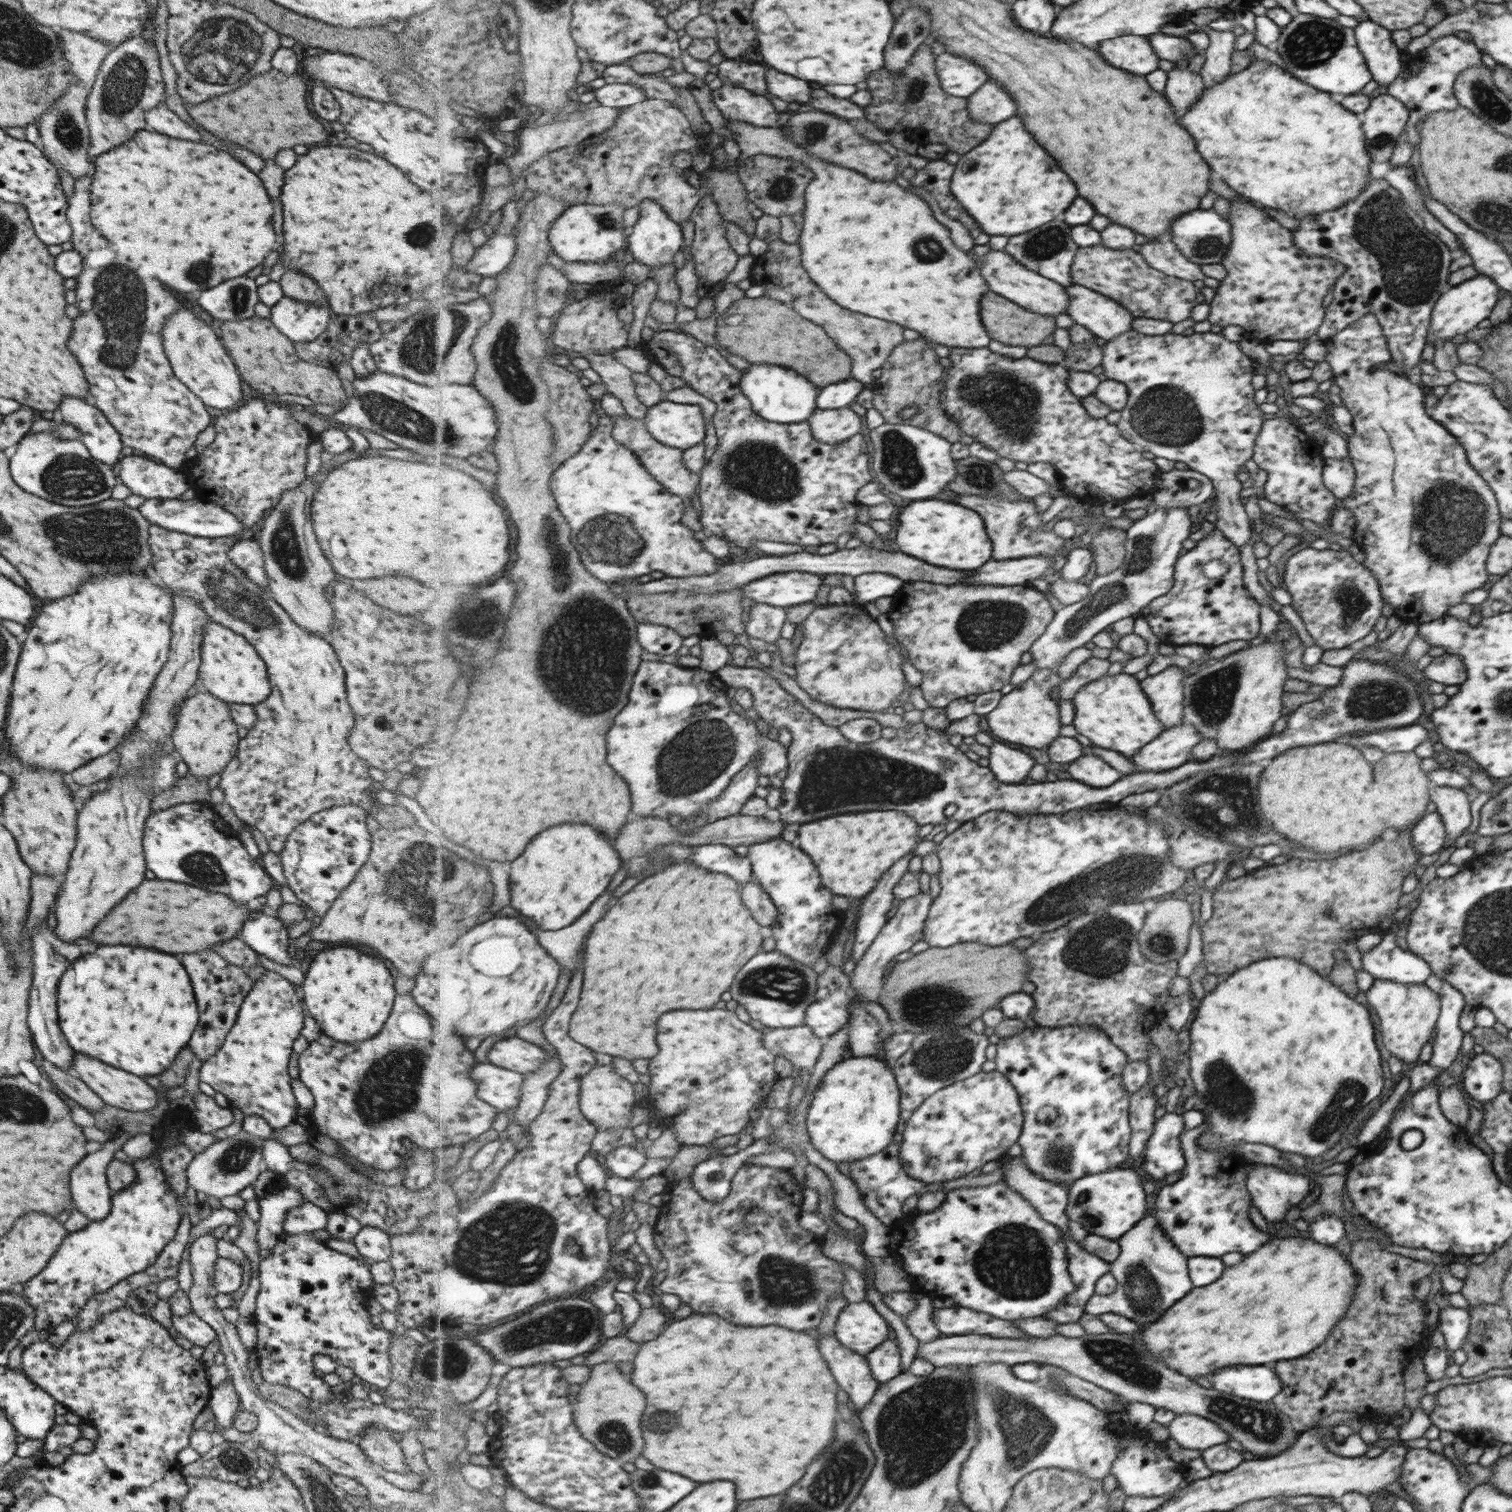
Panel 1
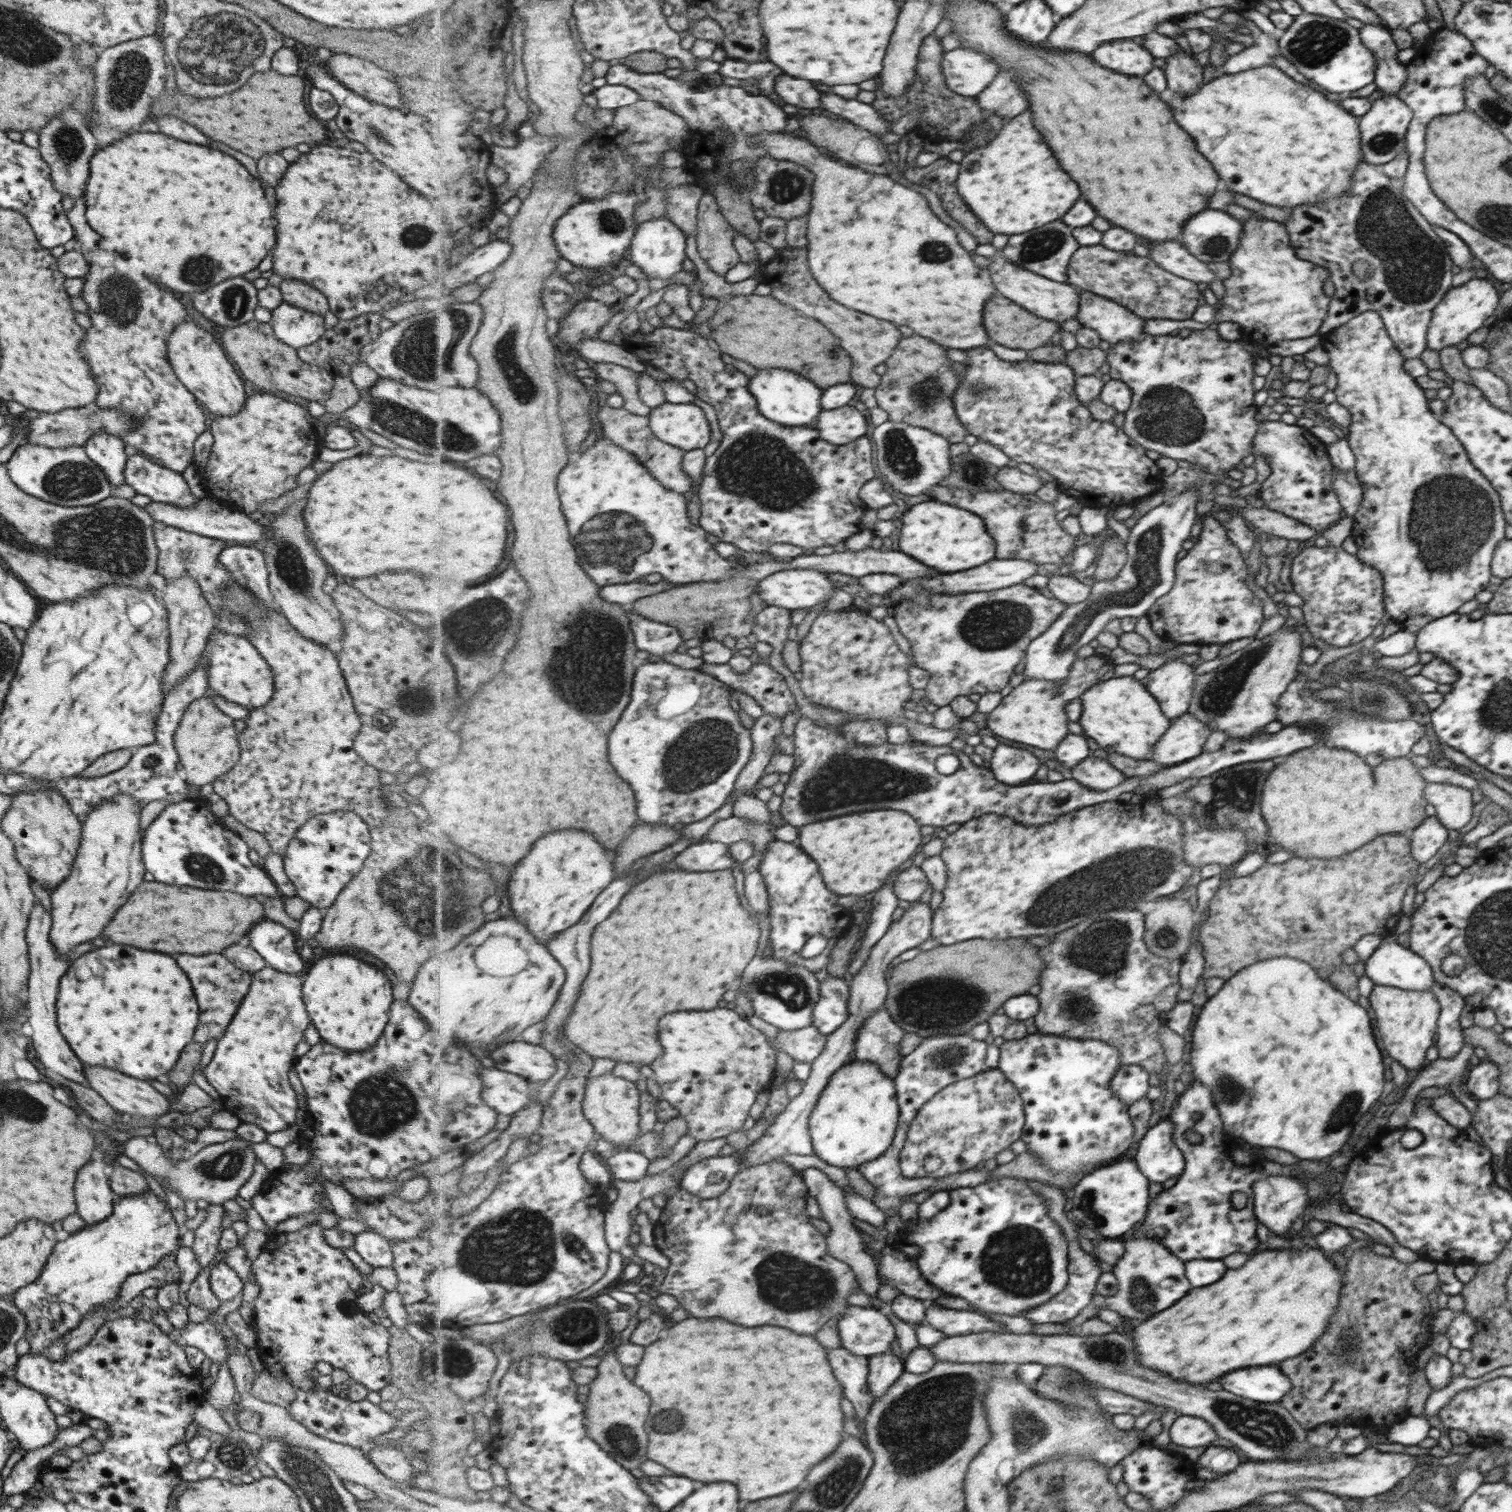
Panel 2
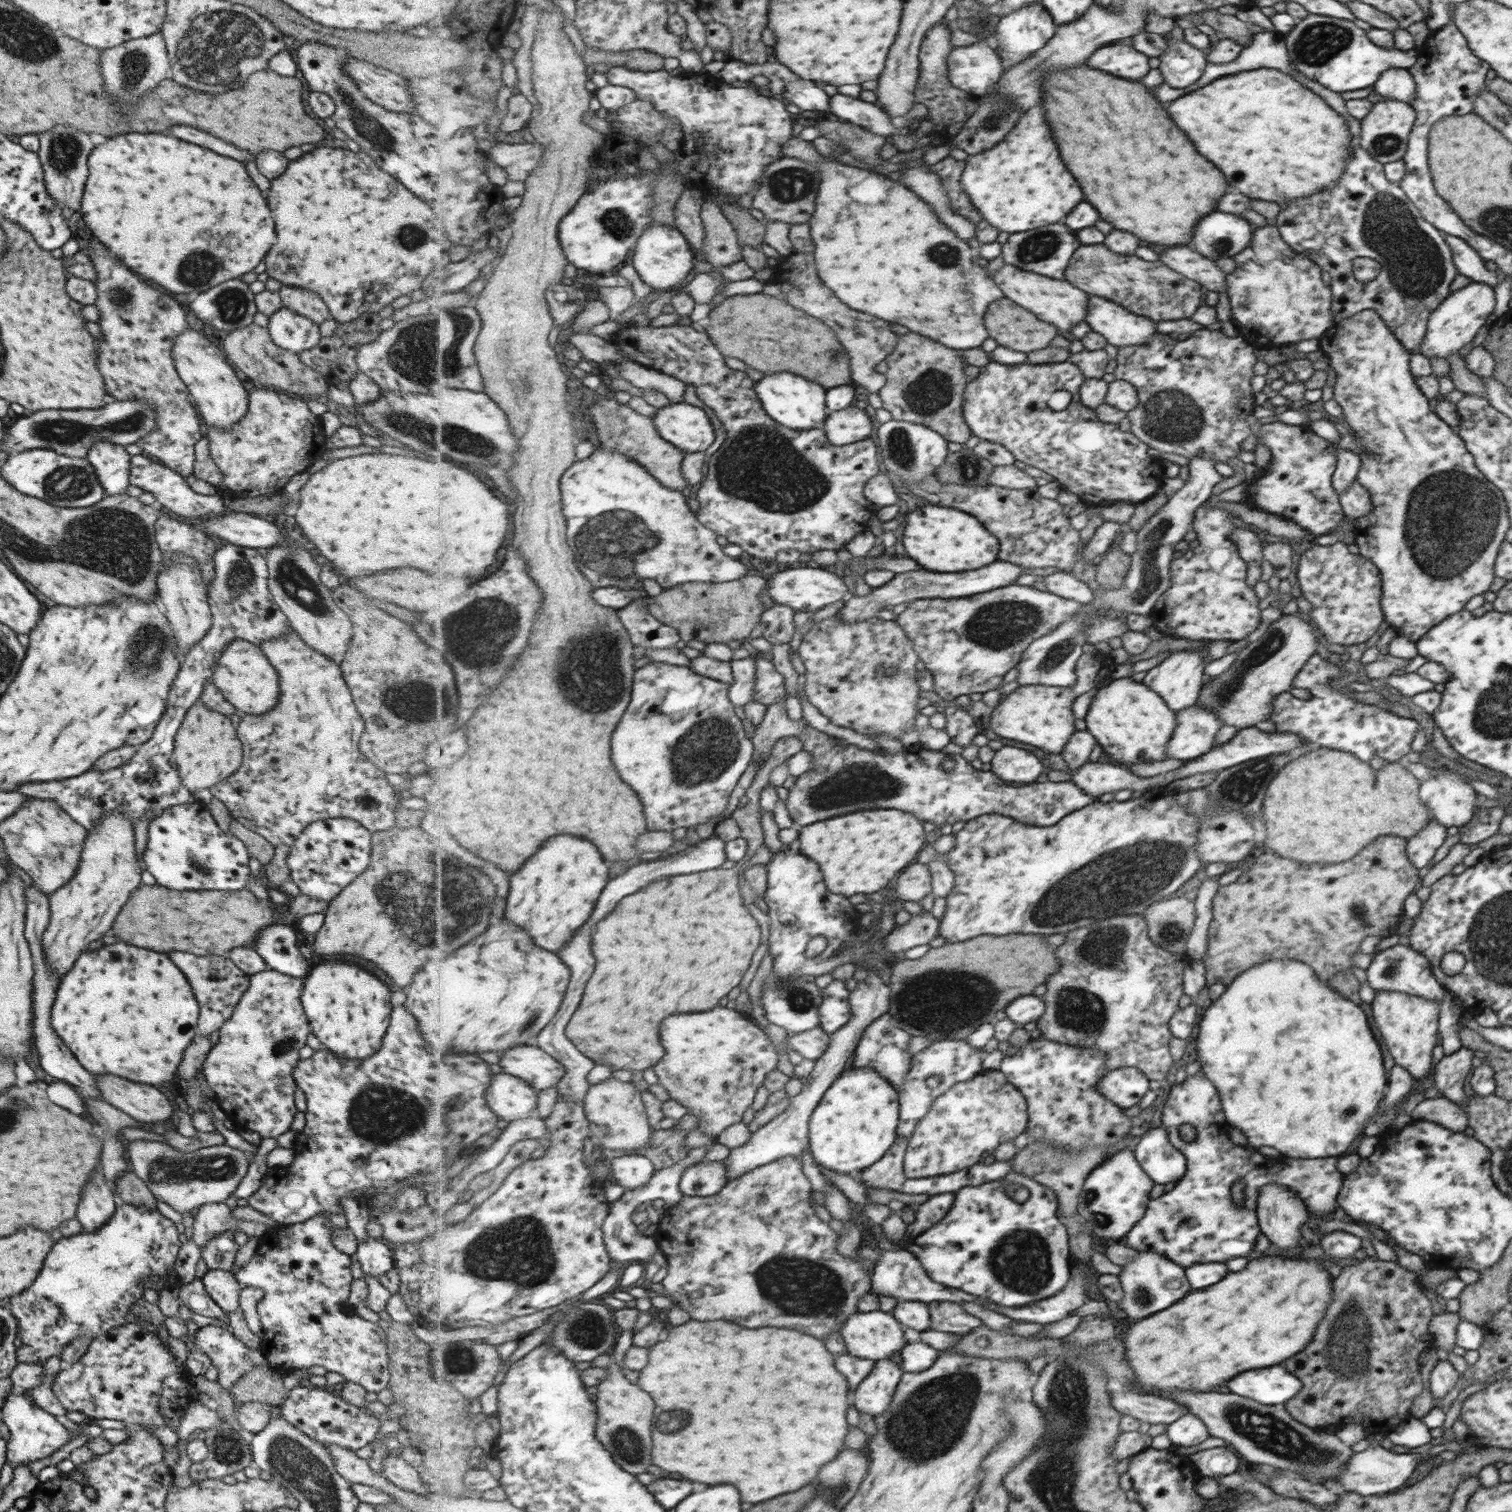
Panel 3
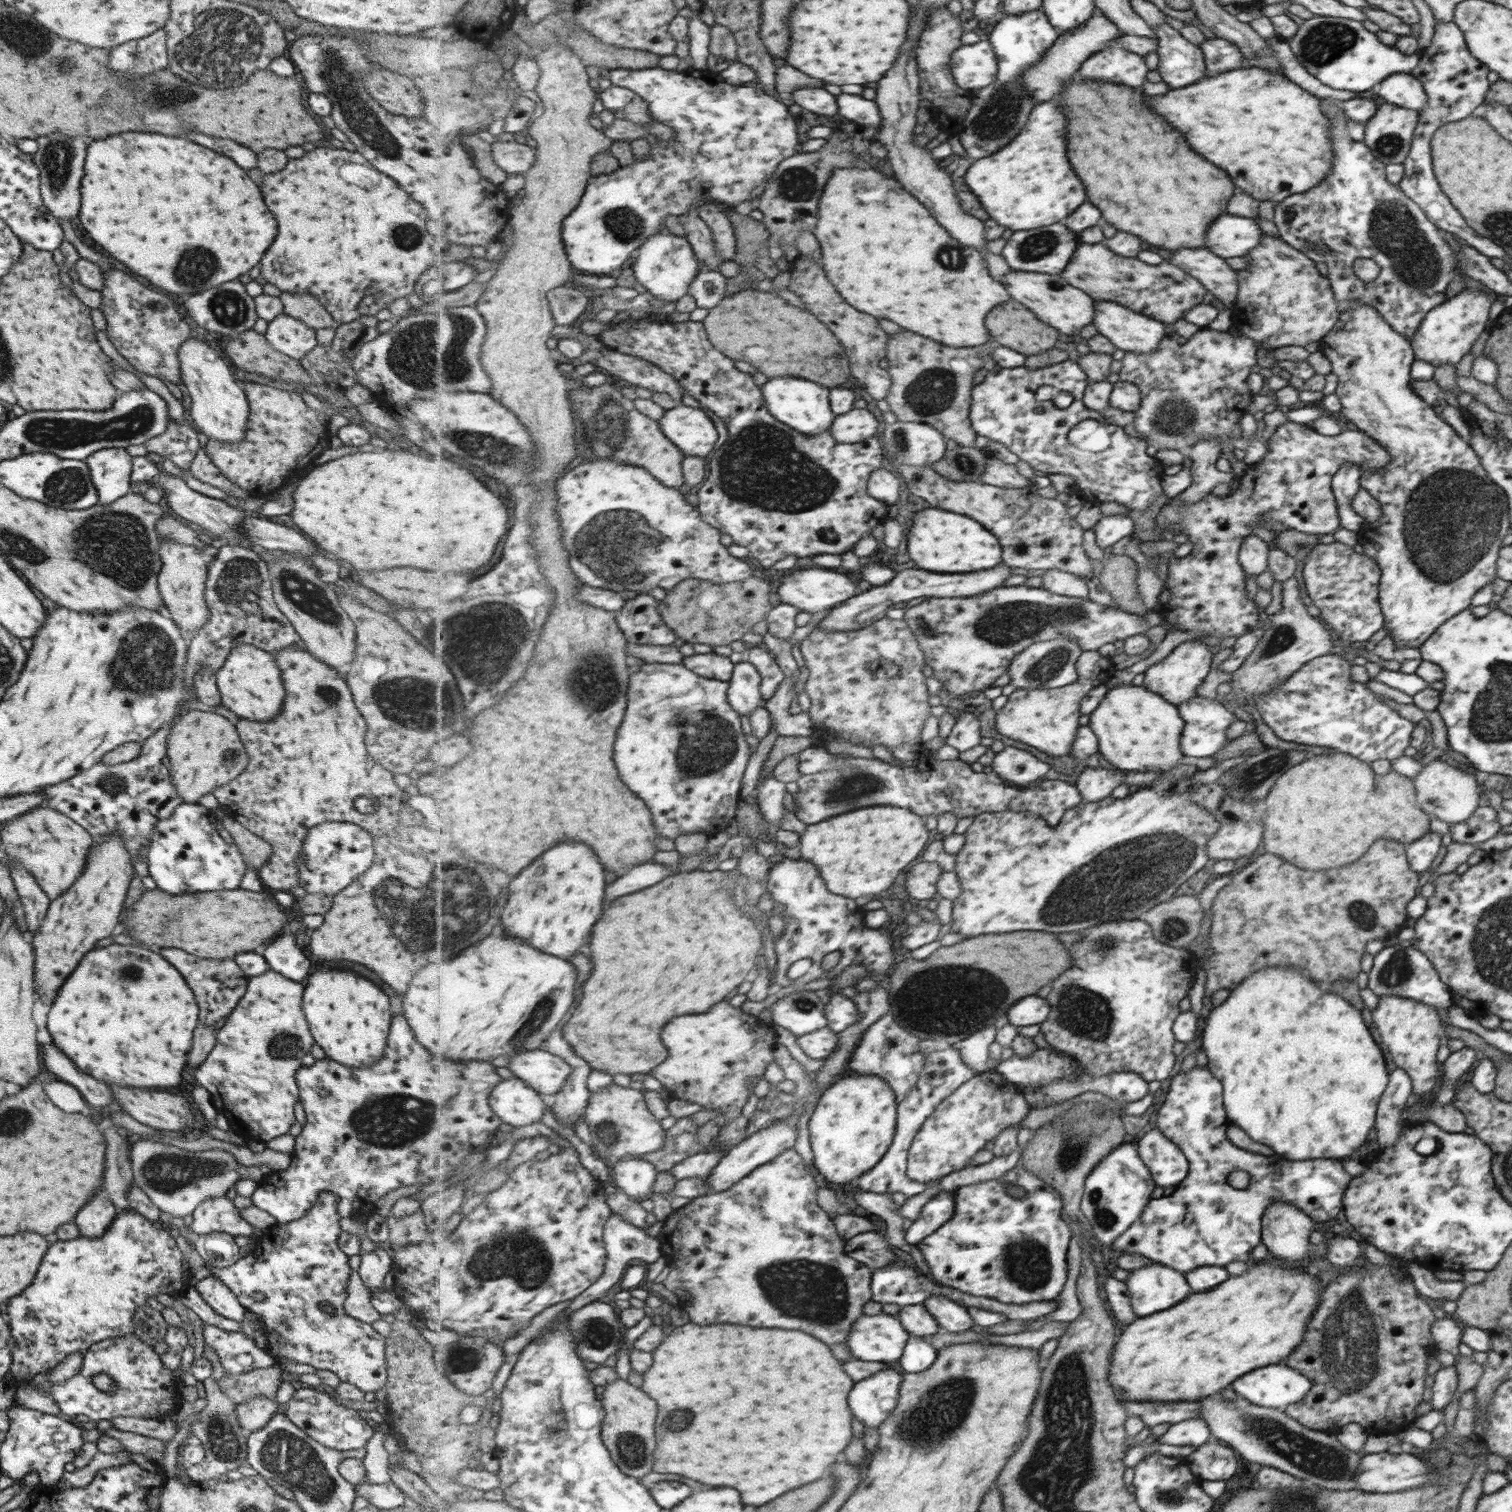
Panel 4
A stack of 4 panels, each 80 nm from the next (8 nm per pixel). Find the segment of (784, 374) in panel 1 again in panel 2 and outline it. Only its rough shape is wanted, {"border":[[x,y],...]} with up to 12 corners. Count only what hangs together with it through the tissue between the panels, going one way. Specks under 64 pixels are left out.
{"border":[[791,370],[750,378],[758,409],[785,426],[815,427],[823,390]]}

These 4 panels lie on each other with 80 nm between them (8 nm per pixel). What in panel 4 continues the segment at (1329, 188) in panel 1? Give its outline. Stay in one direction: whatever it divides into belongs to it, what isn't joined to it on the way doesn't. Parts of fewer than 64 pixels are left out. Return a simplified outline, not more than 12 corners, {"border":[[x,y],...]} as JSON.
{"border":[[1259,67],[1149,100],[1255,200],[1330,176],[1321,102]]}

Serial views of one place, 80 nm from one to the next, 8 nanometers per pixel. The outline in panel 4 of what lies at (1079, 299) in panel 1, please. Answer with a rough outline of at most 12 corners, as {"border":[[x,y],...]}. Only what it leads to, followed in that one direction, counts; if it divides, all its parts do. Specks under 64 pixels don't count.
{"border":[[1096,301],[1094,325],[1115,349],[1151,354],[1163,324]]}

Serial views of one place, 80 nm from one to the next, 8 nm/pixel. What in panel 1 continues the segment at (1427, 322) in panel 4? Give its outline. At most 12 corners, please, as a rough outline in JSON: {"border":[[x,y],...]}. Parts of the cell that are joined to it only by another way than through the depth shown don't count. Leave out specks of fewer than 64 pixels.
{"border":[[1480,273],[1443,292],[1427,340],[1453,343],[1485,320],[1499,296]]}

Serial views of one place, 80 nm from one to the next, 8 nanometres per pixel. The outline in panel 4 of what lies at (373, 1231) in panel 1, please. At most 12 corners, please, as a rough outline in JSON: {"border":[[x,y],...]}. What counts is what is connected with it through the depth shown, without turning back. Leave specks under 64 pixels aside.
{"border":[[375,1248],[359,1258],[358,1275],[370,1296],[386,1288],[392,1262]]}

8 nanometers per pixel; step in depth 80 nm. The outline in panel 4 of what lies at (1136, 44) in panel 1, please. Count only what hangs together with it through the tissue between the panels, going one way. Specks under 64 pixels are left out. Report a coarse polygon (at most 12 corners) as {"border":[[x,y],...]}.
{"border":[[1111,44],[1081,76],[1135,88],[1149,71],[1143,55]]}

